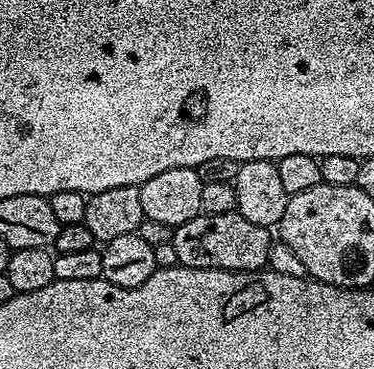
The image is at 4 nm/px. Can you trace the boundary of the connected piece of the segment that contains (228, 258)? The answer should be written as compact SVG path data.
M202 212L189 223L174 226L171 246L177 251L179 264L190 269L220 269L234 273L258 273L267 269L273 233L268 226L249 223L238 213L213 215Z

